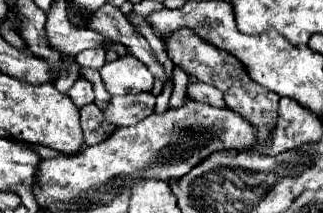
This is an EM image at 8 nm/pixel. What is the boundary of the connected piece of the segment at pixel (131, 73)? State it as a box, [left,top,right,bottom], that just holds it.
[101,55,153,95]

